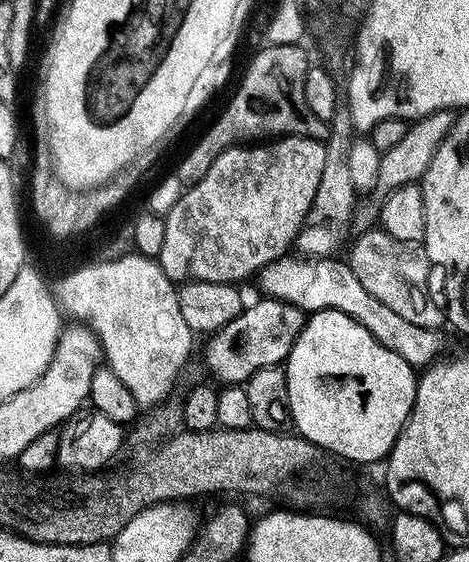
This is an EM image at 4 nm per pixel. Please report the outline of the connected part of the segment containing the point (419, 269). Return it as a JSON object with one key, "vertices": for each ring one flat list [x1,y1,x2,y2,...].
{"vertices":[[381,229,374,230,365,232,351,247,349,262,353,273,357,273,357,281,361,281,361,285,365,285,377,301,389,305,393,313,405,317,405,321,422,327,442,328,445,323,444,308,431,300,431,291,427,288,432,271,427,252,418,246,397,241]]}

